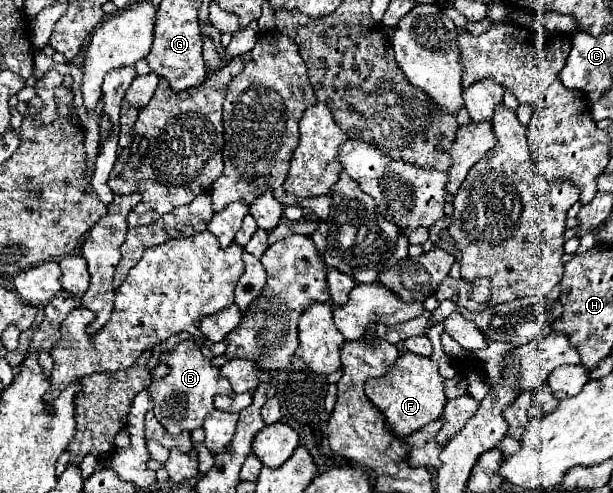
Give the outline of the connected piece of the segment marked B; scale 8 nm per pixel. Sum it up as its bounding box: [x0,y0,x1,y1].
[152,340,232,436]

